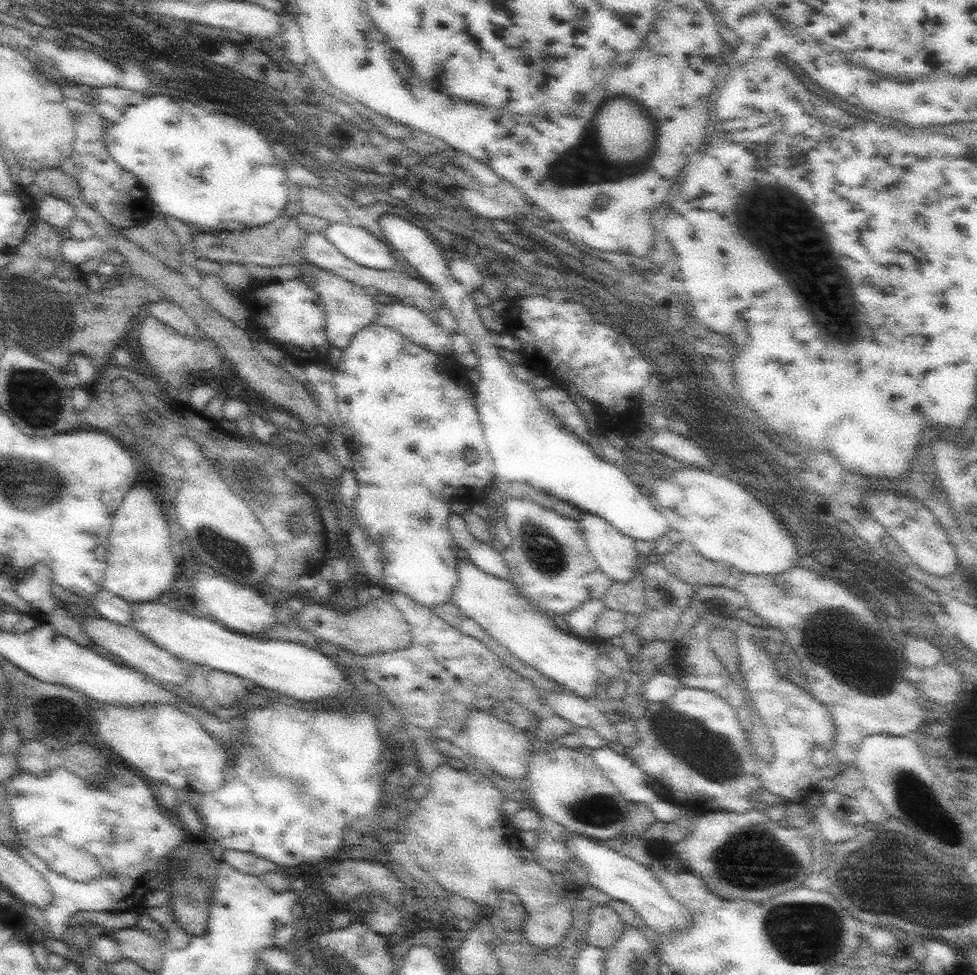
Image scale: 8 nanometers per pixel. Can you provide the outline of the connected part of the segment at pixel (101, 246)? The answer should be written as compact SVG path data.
M97 236L83 240L83 242L67 238L61 244L61 260L63 260L63 264L71 264L71 266L79 266L89 258L101 258L103 254L113 254L113 252L115 252L115 248L107 246Z

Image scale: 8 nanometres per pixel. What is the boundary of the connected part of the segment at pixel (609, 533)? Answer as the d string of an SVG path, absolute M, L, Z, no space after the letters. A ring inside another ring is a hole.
M583 514L579 518L583 536L595 564L611 582L629 582L637 572L635 540L609 524L603 516Z

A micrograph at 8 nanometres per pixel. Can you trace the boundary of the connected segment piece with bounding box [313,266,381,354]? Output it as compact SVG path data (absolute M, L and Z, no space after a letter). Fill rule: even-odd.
M317 266L315 270L315 292L319 294L321 302L323 302L323 312L325 312L325 336L327 336L327 344L331 348L333 354L341 354L347 344L351 344L351 338L355 336L355 332L359 332L361 328L367 328L367 324L373 324L379 312L379 304L373 300L373 292L349 282L347 278L331 272L331 270L323 270Z

